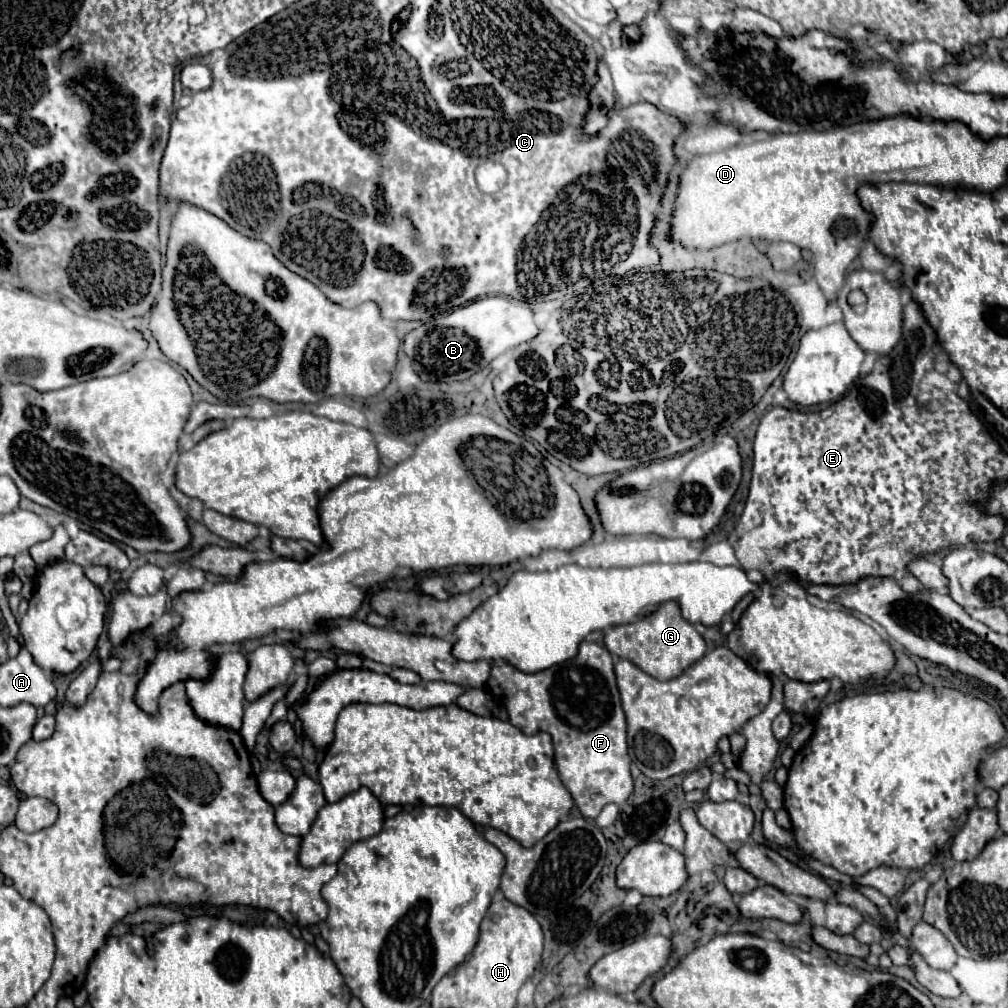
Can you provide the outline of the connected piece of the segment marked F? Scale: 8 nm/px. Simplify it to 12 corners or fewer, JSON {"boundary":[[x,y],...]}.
{"boundary":[[583,641],[539,673],[487,683],[595,819],[633,793],[615,661]]}

